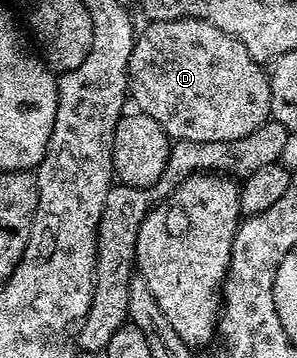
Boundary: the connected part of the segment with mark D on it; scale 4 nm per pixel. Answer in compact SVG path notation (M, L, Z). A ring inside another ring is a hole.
M161 19L151 21L146 24L148 27L138 32L135 40L135 47L131 50L129 65L127 66L127 90L129 92L130 102L137 108L141 114L147 114L161 125L171 141L184 139L185 141L233 141L253 133L261 124L271 119L271 98L269 97L269 83L267 81L268 72L253 57L249 57L249 51L241 41L237 41L229 33L217 29L217 25L209 25L200 19Z

